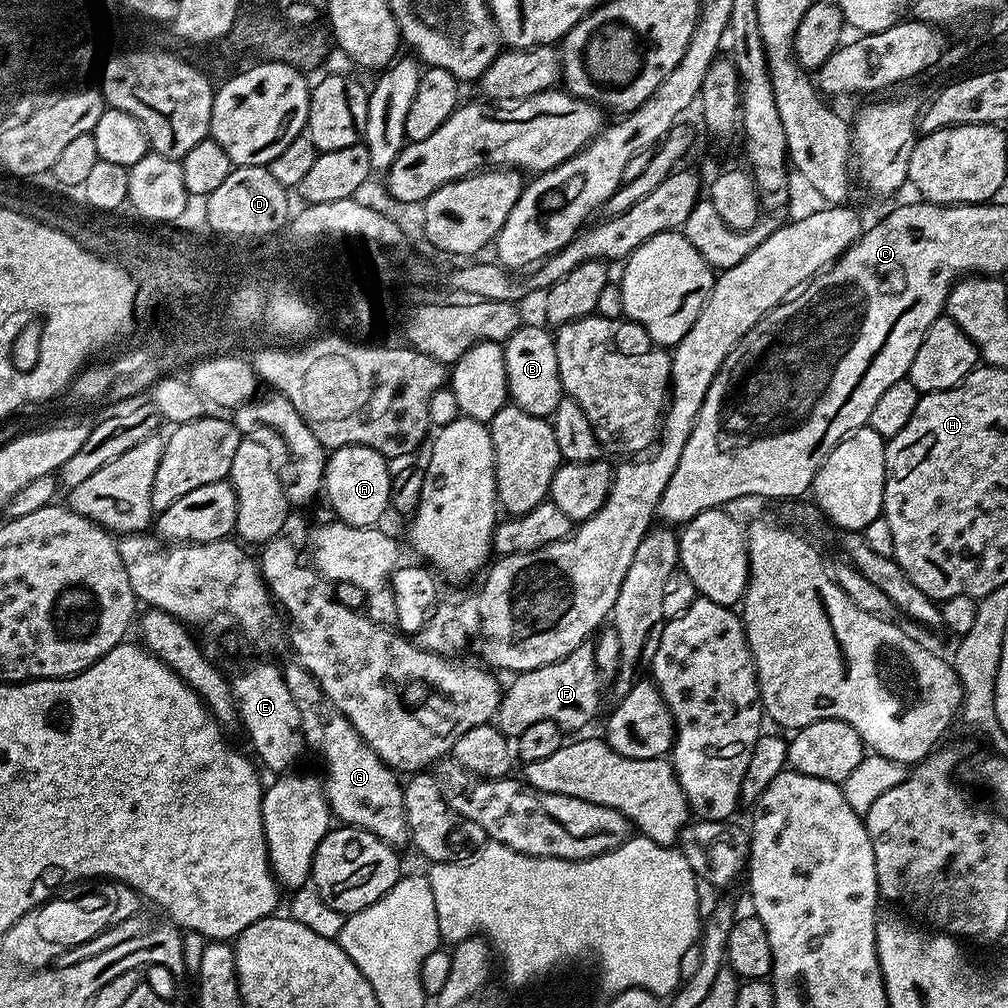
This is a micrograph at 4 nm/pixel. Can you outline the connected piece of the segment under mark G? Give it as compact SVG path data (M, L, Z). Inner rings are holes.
M292 662L283 665L282 671L286 690L290 690L294 706L298 706L305 745L324 759L325 776L322 776L322 783L331 815L341 825L366 830L393 846L407 845L410 837L404 809L404 790L401 781L396 781L397 773L382 763L370 746L366 746L362 734L358 734L358 730L350 726L346 714L342 714L342 710L338 710L338 706L326 698L322 686L318 686L314 674L310 674L306 666Z

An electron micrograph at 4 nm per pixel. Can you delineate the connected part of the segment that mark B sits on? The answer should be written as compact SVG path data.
M528 323L521 326L503 343L504 361L511 403L517 408L526 410L526 414L551 418L558 410L560 401L565 399L566 393L558 374L556 341L553 333L547 327L544 328Z

